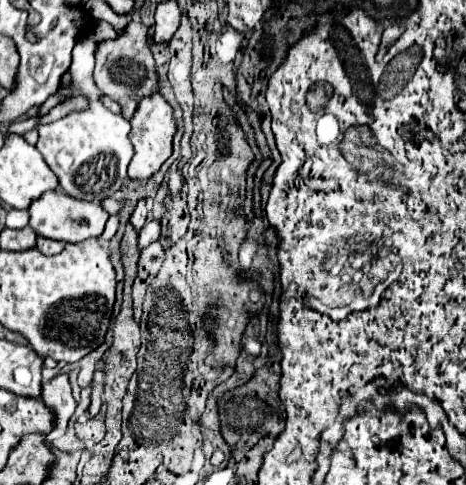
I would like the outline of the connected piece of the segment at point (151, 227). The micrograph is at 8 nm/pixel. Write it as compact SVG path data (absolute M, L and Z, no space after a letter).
M148 221L144 227L142 227L142 231L138 233L138 247L140 249L144 249L144 247L148 247L152 241L158 241L160 239L160 231L162 231L162 225L160 225L160 221Z

